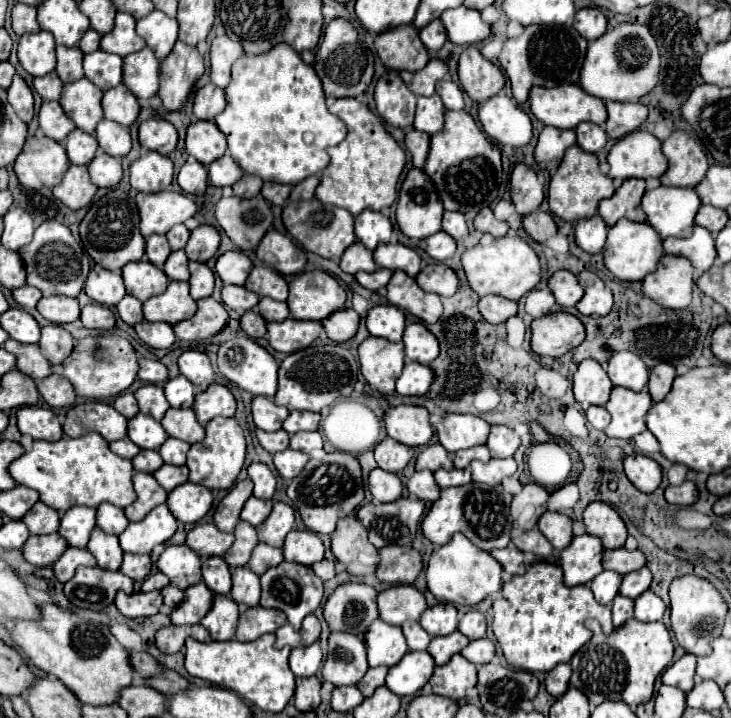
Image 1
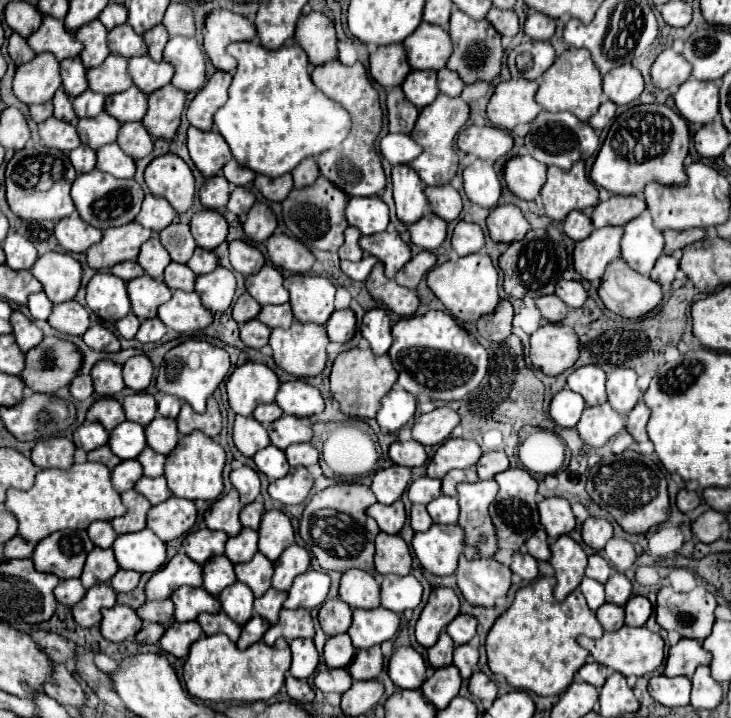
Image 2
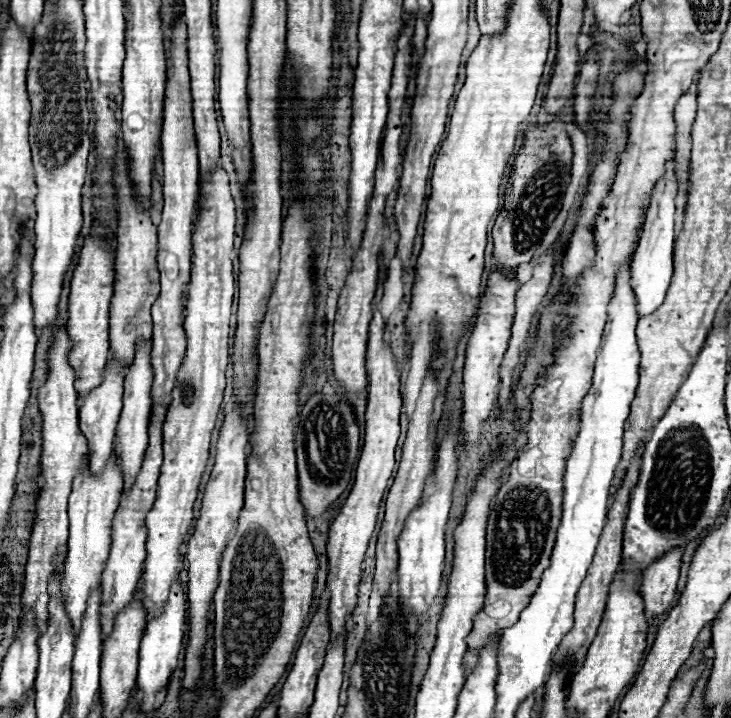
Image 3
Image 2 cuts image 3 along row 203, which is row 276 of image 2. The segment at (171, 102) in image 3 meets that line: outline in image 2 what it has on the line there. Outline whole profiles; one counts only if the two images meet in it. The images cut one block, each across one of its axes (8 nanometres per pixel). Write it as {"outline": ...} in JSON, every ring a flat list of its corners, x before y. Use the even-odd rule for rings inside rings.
{"outline":[[170,262,164,270,164,282,172,292,174,290,194,292,194,280,196,280,196,274,186,264]]}

